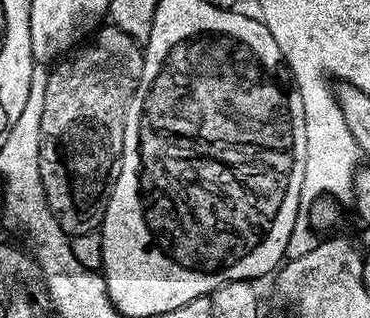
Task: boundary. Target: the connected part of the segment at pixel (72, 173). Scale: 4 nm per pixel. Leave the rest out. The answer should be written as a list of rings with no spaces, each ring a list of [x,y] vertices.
[[[111,23],[100,28],[90,40],[80,44],[66,59],[60,60],[48,75],[41,112],[41,183],[44,184],[48,207],[70,238],[94,233],[103,224],[111,192],[121,171],[125,119],[127,108],[141,79],[143,50],[144,46],[140,42],[129,39],[125,31]]]

